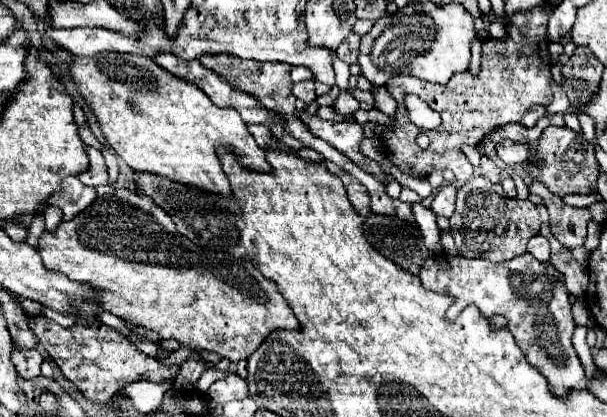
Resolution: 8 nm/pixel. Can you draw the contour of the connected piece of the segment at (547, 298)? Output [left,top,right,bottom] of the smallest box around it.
[420,253,586,393]

